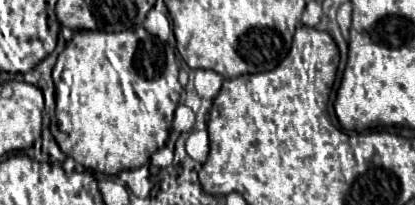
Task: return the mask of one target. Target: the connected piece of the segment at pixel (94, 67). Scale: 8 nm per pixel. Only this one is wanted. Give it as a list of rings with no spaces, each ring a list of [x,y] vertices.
[[[79,30],[79,32],[75,32],[75,36],[67,42],[63,52],[59,54],[52,71],[56,92],[56,123],[52,125],[54,128],[50,128],[50,131],[55,140],[57,140],[61,152],[71,156],[77,164],[81,164],[81,166],[85,166],[89,170],[95,170],[95,172],[99,170],[99,172],[103,172],[107,176],[117,176],[123,170],[133,170],[133,168],[145,166],[149,162],[151,154],[155,150],[159,150],[167,142],[167,138],[169,138],[171,122],[173,122],[173,112],[175,112],[177,104],[181,102],[181,92],[183,92],[183,86],[179,84],[177,76],[179,76],[179,64],[177,64],[177,58],[175,58],[175,50],[167,42],[159,40],[157,36],[147,34],[145,30],[141,30],[139,38],[137,38],[135,30],[123,30],[123,32],[97,32],[97,30],[85,32],[85,30]]]

